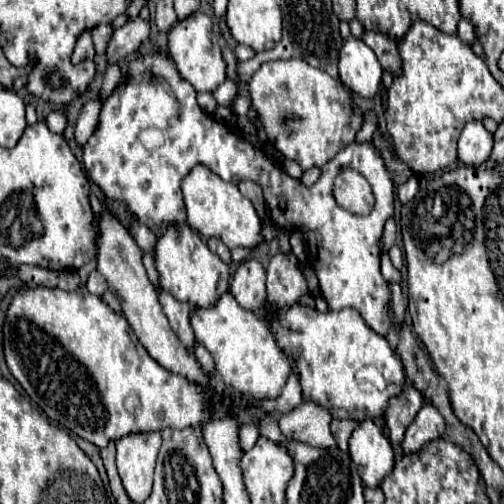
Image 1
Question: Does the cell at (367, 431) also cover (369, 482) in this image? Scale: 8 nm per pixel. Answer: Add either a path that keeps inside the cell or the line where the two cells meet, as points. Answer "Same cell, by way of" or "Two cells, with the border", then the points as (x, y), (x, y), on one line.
Same cell, by way of (369, 449), (370, 470)

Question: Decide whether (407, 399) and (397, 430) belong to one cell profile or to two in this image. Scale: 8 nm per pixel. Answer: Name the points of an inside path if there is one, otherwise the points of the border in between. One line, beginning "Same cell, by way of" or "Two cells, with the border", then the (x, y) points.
Same cell, by way of (393, 414)

